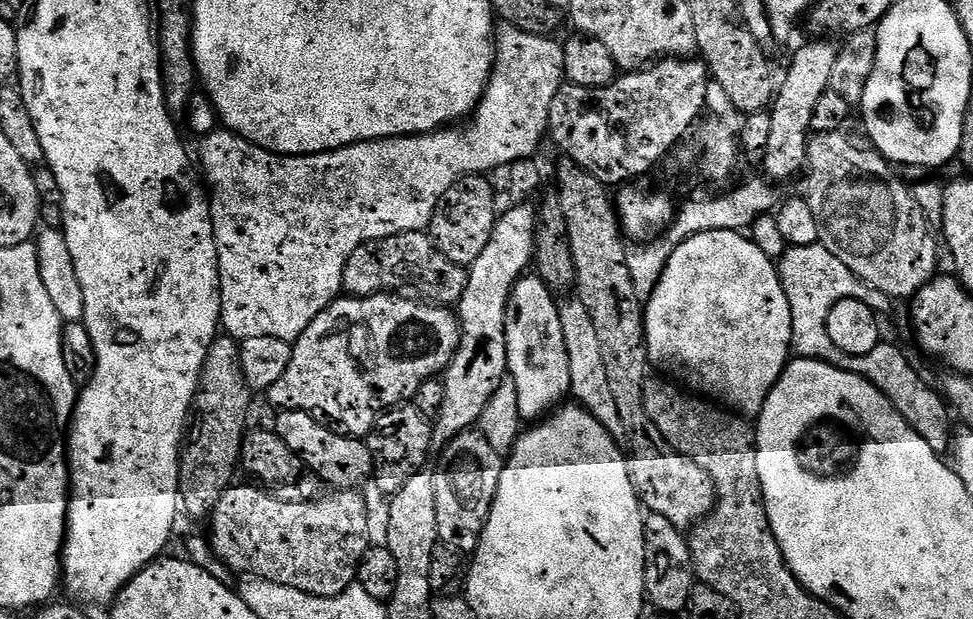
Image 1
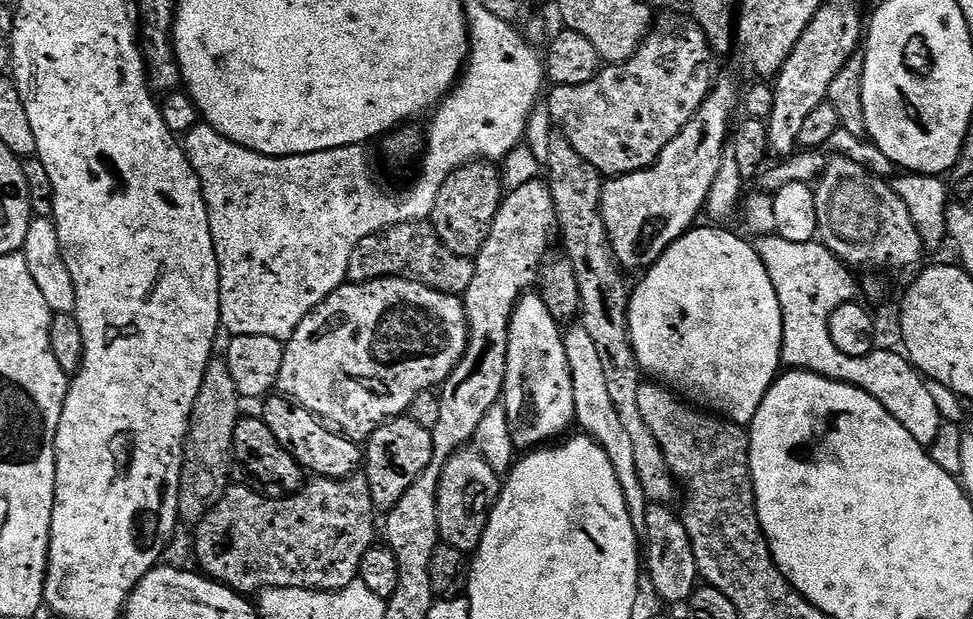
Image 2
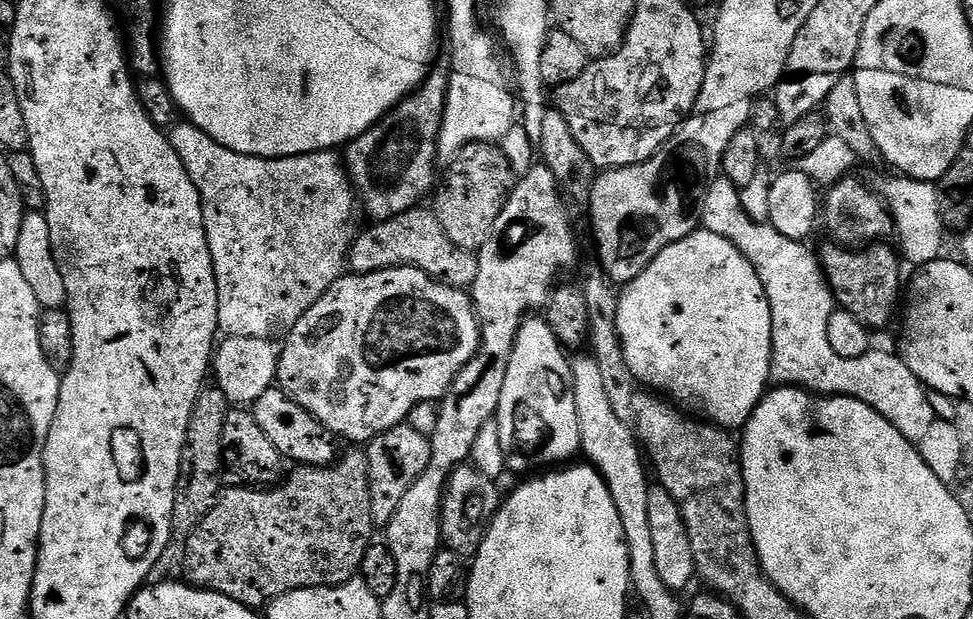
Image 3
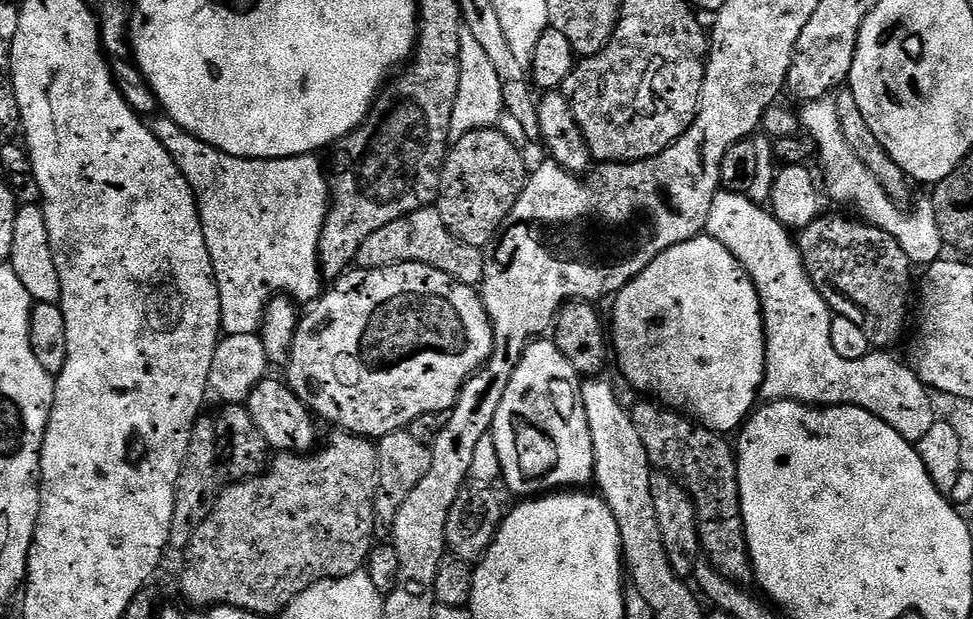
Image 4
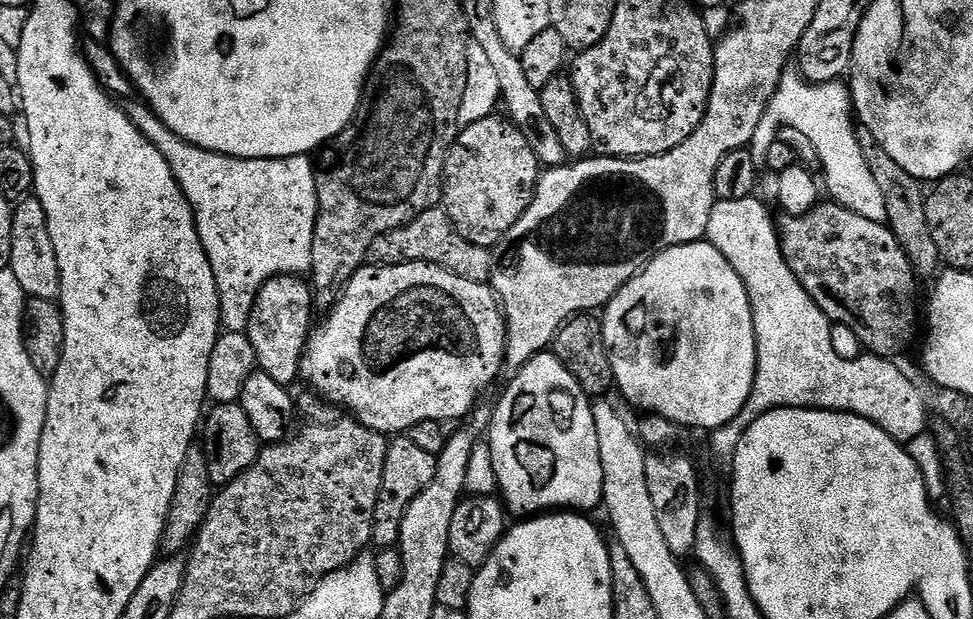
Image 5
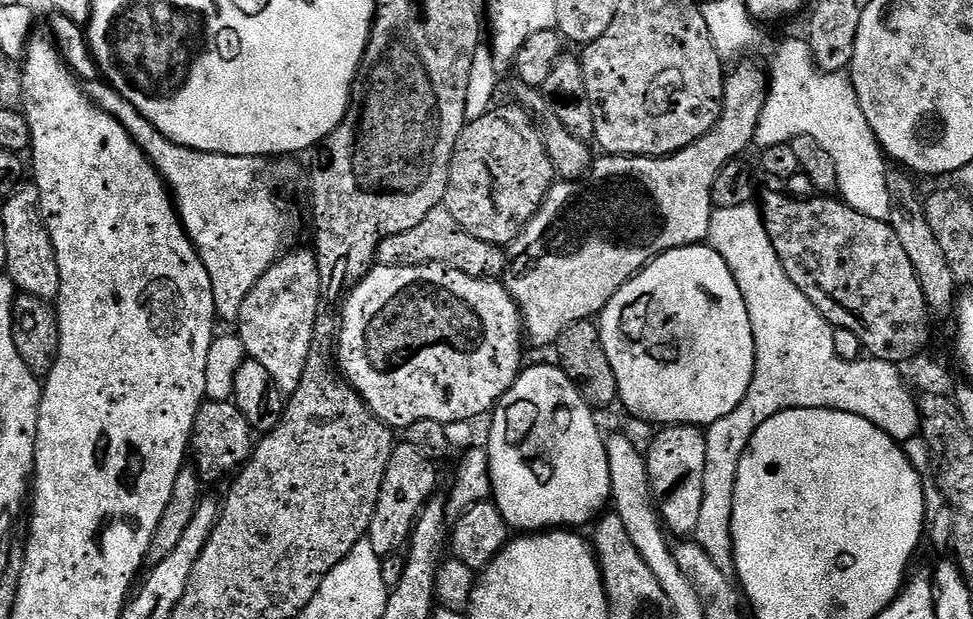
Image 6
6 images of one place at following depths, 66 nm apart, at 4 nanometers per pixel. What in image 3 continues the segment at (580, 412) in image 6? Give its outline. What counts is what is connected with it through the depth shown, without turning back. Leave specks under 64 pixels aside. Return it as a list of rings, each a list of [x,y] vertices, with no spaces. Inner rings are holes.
[[[525,319],[516,335],[516,345],[512,348],[510,362],[506,370],[506,382],[502,382],[502,398],[494,417],[494,423],[504,455],[504,467],[509,473],[524,472],[527,468],[544,470],[549,466],[564,466],[575,452],[581,451],[580,427],[578,426],[578,410],[574,402],[574,386],[572,385],[572,365],[565,349],[558,338],[550,330],[547,319]]]

